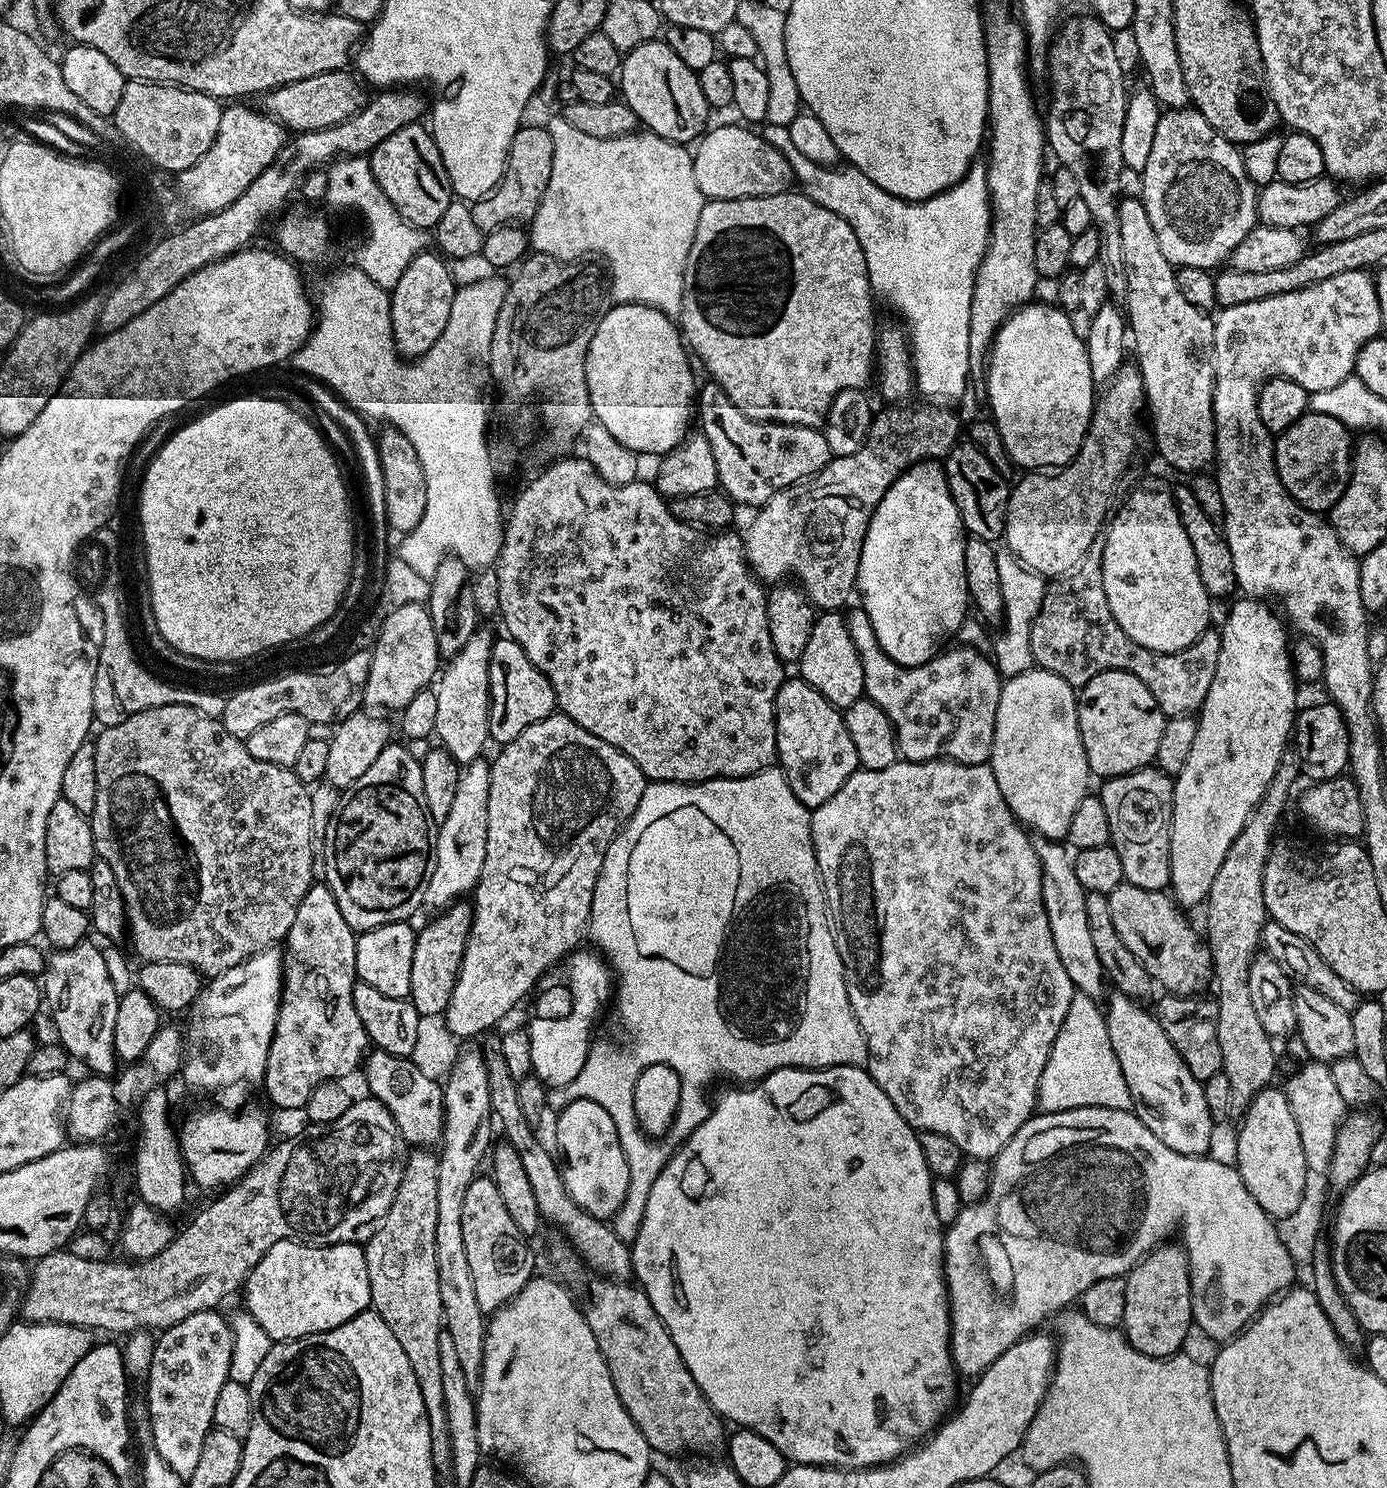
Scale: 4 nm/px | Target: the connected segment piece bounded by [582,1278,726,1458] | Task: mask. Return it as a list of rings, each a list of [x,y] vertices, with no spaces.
[[[616,1278],[592,1279],[596,1280],[590,1281],[584,1288],[584,1317],[590,1330],[594,1330],[598,1350],[602,1350],[602,1358],[610,1370],[614,1390],[618,1390],[622,1406],[626,1406],[634,1426],[642,1430],[642,1438],[646,1438],[649,1448],[653,1453],[669,1452],[672,1456],[678,1455],[679,1452],[697,1452],[700,1458],[711,1457],[708,1455],[719,1448],[721,1451],[726,1444],[725,1421],[712,1409],[698,1382],[694,1382],[694,1374],[686,1370],[686,1362],[682,1362],[682,1354],[678,1354],[674,1338],[670,1338],[662,1318],[658,1318],[654,1306],[650,1306],[650,1298],[646,1298],[643,1288]]]

